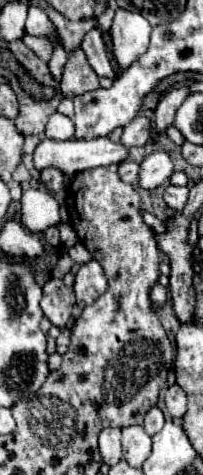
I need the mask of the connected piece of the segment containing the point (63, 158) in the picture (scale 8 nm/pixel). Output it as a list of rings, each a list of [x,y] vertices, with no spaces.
[[[93,138],[93,140],[69,140],[69,142],[53,142],[41,140],[35,148],[33,164],[41,172],[43,168],[55,166],[63,174],[73,176],[81,170],[121,164],[129,156],[129,148],[121,142],[113,142],[111,138]]]

